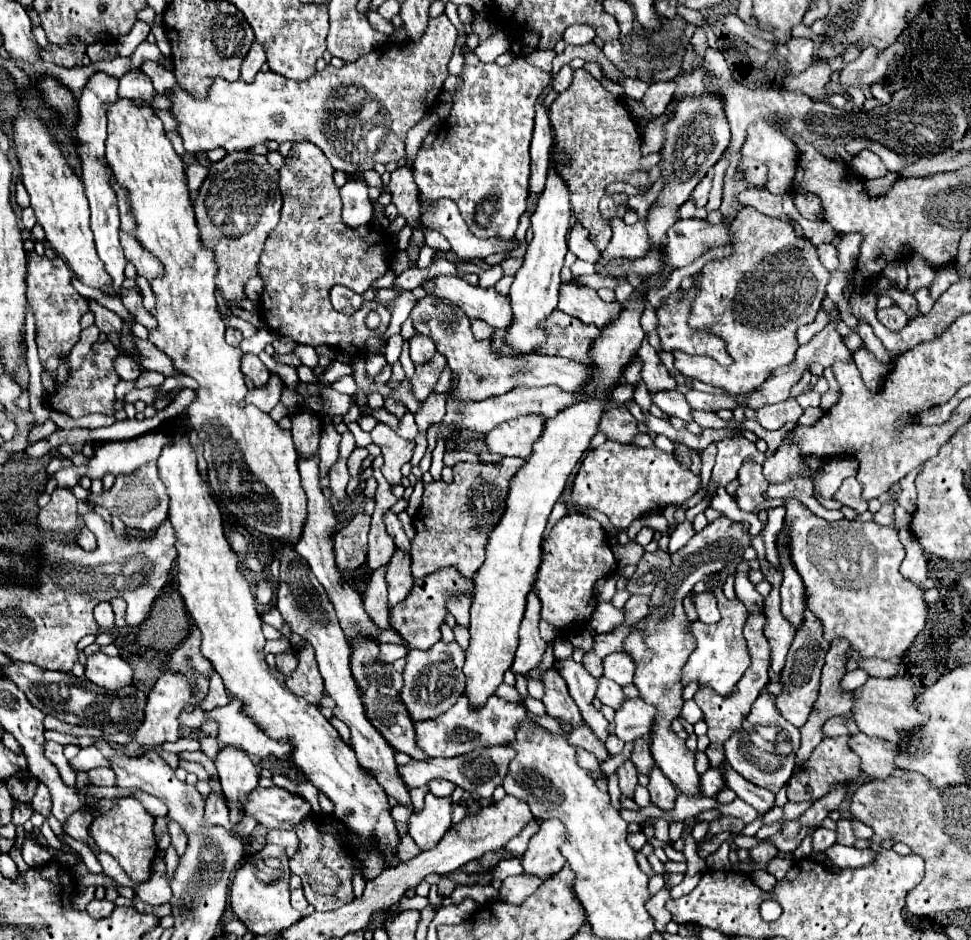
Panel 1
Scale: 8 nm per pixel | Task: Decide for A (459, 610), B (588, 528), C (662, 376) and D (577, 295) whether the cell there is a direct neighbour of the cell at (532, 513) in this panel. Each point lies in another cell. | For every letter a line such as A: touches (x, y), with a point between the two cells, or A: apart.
A: touches (469, 612)
B: touches (538, 566)
C: touches (638, 347)
D: touches (615, 319)

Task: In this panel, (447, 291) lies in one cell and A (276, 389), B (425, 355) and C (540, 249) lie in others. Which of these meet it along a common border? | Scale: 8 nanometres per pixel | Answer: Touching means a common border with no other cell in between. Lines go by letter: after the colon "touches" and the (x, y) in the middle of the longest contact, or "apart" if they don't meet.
A: apart
B: apart
C: touches (512, 311)

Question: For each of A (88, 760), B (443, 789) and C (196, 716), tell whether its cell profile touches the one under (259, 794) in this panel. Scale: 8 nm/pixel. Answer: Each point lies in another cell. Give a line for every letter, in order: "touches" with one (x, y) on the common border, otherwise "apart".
A: apart
B: apart
C: apart

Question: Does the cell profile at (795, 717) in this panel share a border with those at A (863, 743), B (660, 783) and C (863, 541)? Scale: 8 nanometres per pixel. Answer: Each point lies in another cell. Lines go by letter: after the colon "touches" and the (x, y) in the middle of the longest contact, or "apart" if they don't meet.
A: apart
B: apart
C: touches (819, 620)

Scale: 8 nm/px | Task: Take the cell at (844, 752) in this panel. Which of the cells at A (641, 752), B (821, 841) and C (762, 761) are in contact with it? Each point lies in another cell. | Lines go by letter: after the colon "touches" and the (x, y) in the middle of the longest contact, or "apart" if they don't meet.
A: apart
B: apart
C: touches (791, 776)

